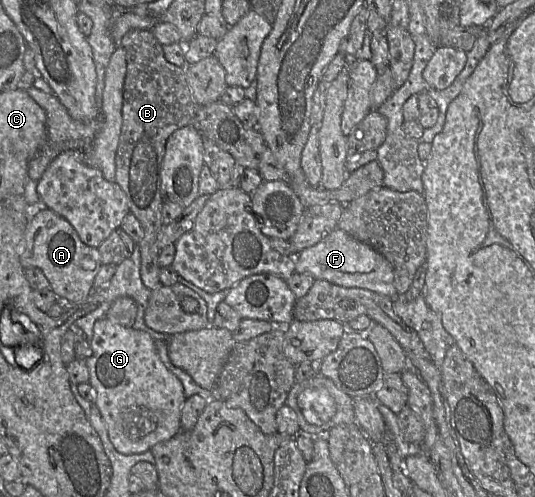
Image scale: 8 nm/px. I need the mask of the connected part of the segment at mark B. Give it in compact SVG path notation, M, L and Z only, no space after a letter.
M130 30L122 37L118 47L123 48L125 51L127 72L124 82L122 127L115 156L115 183L125 193L129 211L139 220L144 231L144 237L139 243L141 254L140 276L143 284L153 291L161 286L159 277L161 267L158 263L161 249L157 247L156 240L158 232L163 226L162 204L164 195L161 188L161 168L166 142L176 130L192 125L192 119L201 105L193 98L186 79L186 69L177 67L166 60L163 45L156 40L151 30Z

